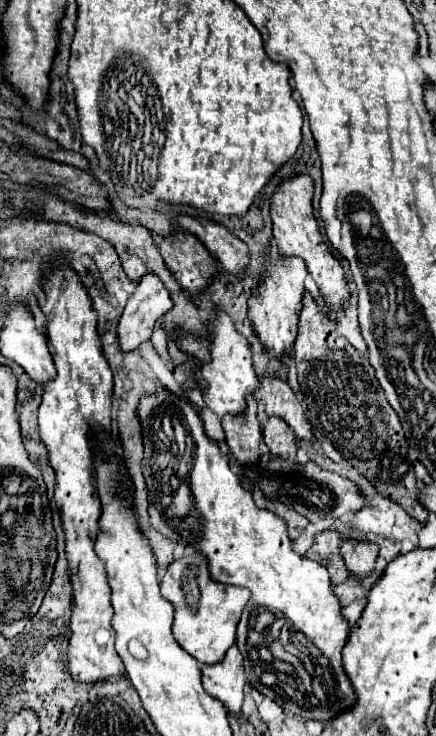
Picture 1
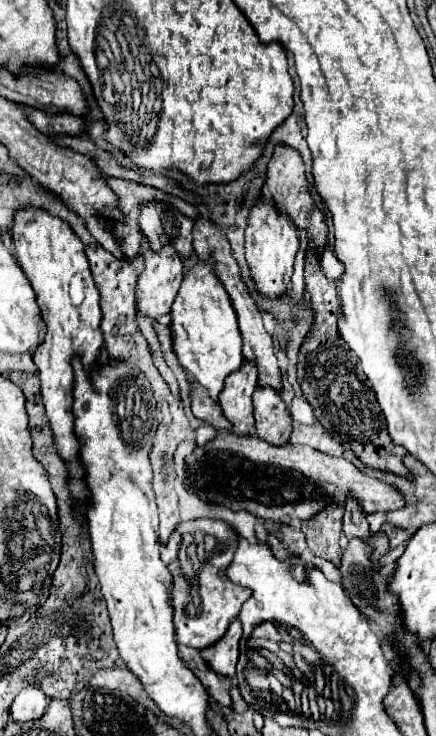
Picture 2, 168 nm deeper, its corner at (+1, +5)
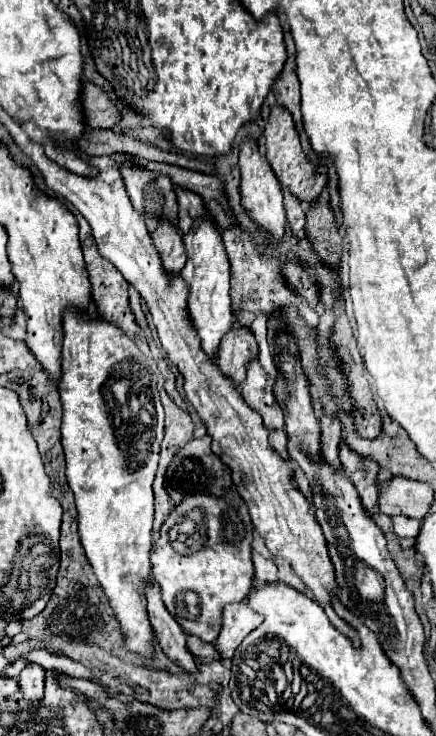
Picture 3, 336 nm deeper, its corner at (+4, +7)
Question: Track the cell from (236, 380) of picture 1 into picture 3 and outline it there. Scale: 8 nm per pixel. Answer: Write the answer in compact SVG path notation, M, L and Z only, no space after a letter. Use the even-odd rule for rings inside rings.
M198 220L194 228L184 236L184 246L188 260L180 276L188 284L190 322L202 340L202 350L210 356L210 360L216 360L220 340L234 328L234 312L230 308L230 262L222 244L220 230L214 228L210 220Z

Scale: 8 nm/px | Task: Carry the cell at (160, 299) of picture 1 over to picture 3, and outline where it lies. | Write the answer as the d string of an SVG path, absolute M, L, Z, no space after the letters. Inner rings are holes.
M160 222L156 232L152 234L154 248L160 254L164 272L168 276L178 276L186 262L186 250L182 244L182 236L178 234L178 228L170 226L168 222Z

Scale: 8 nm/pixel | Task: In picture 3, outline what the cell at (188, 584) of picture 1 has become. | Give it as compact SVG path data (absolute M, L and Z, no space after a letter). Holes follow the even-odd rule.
M226 490L222 498L190 496L166 518L154 542L152 576L160 584L168 612L186 634L214 642L220 632L222 608L248 596L254 576L250 544L252 522L236 490Z

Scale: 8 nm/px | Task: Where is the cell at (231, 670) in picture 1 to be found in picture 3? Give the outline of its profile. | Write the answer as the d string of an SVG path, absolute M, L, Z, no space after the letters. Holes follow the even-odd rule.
M246 602L228 604L224 608L224 616L222 616L222 630L220 630L218 638L214 640L214 646L218 648L220 656L232 658L234 648L238 648L238 644L244 640L244 636L248 632L252 632L260 622L262 622L262 616L252 612L246 606Z

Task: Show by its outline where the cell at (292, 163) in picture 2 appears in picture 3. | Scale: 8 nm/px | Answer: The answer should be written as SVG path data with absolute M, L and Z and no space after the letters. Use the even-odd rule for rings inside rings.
M278 106L272 108L272 114L270 114L266 130L264 130L264 146L266 146L266 160L268 160L270 168L274 170L280 186L286 192L290 192L292 196L296 196L300 202L316 202L328 182L326 166L322 166L322 164L316 166L306 158L288 110L278 108Z

